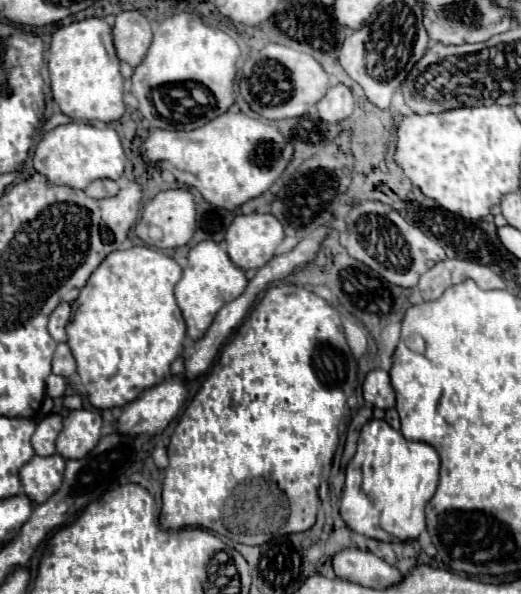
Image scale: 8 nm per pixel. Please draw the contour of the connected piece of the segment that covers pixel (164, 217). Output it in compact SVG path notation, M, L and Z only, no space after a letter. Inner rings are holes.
M188 189L162 191L144 207L140 223L144 223L148 229L146 233L138 233L138 235L146 245L152 245L158 249L176 249L186 245L194 237L198 227L196 219L198 219L198 211L196 211L194 195Z

